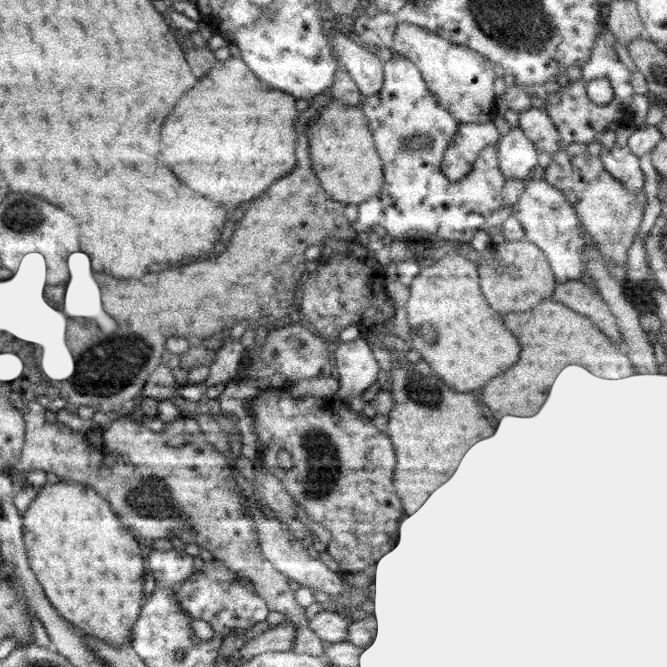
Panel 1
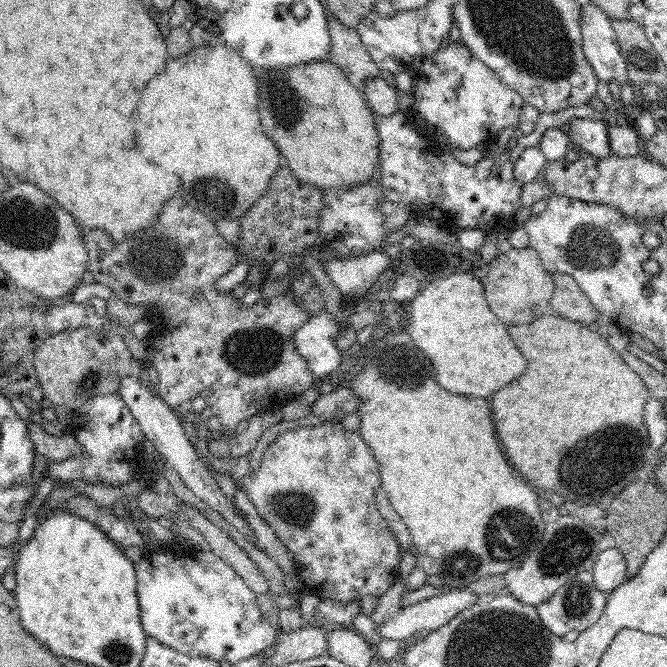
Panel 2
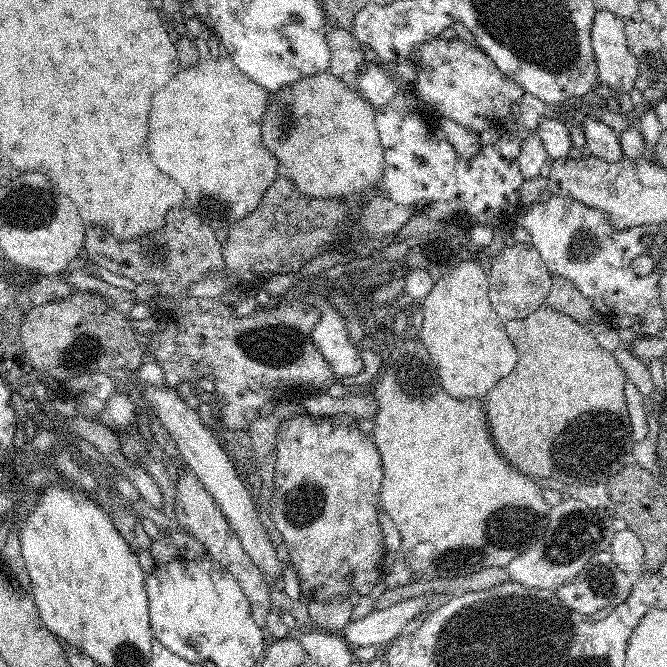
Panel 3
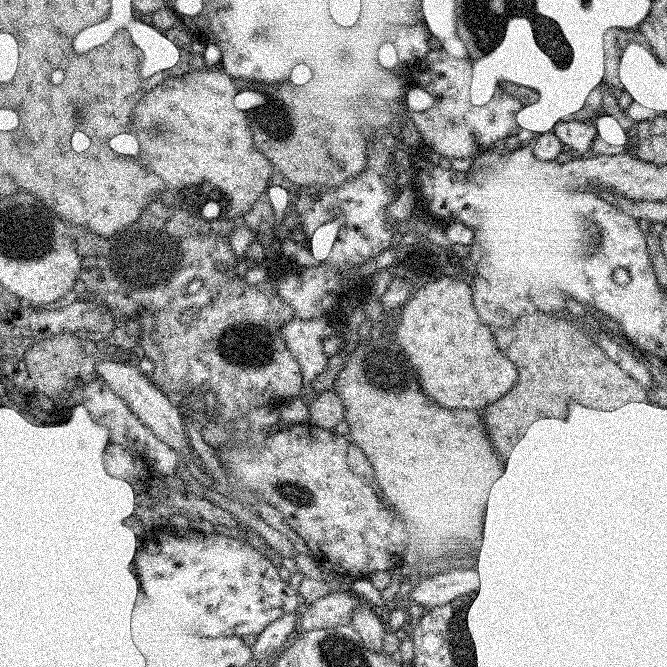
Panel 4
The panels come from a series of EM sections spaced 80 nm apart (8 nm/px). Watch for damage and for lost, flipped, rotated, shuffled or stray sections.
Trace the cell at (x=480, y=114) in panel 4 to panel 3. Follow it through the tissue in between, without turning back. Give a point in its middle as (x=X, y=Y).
(x=459, y=81)

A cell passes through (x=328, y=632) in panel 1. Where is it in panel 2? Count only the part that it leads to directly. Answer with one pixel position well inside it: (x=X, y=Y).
(x=351, y=648)

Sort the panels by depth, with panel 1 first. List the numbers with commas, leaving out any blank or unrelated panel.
1, 3, 2, 4

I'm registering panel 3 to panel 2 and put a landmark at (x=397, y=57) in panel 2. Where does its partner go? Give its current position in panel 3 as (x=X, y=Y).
(x=393, y=48)

